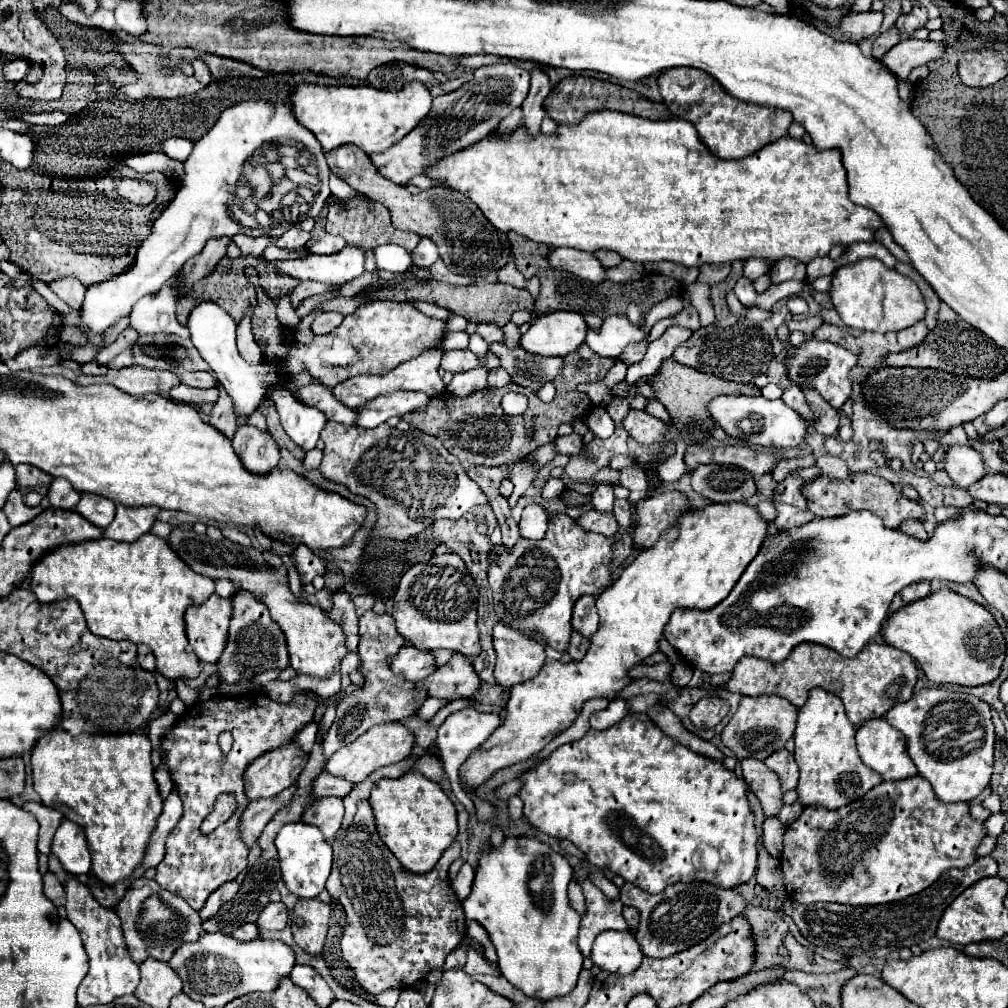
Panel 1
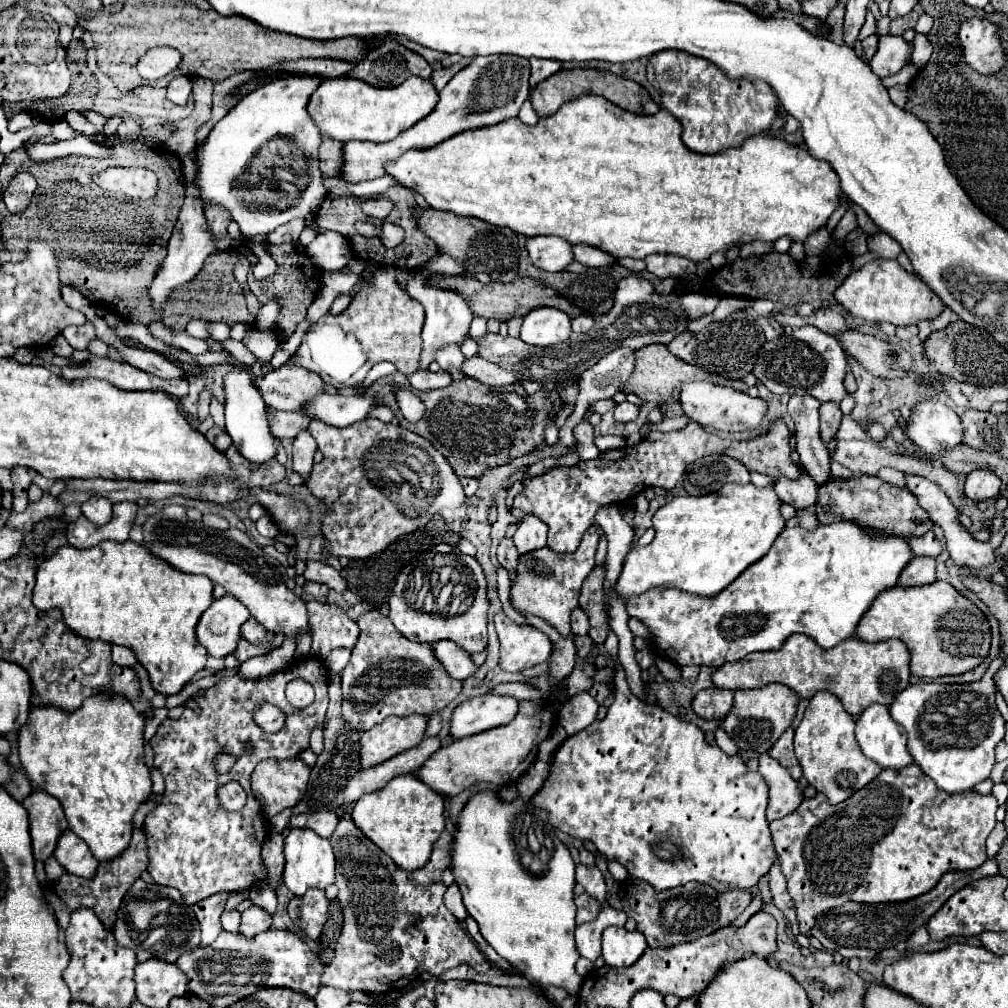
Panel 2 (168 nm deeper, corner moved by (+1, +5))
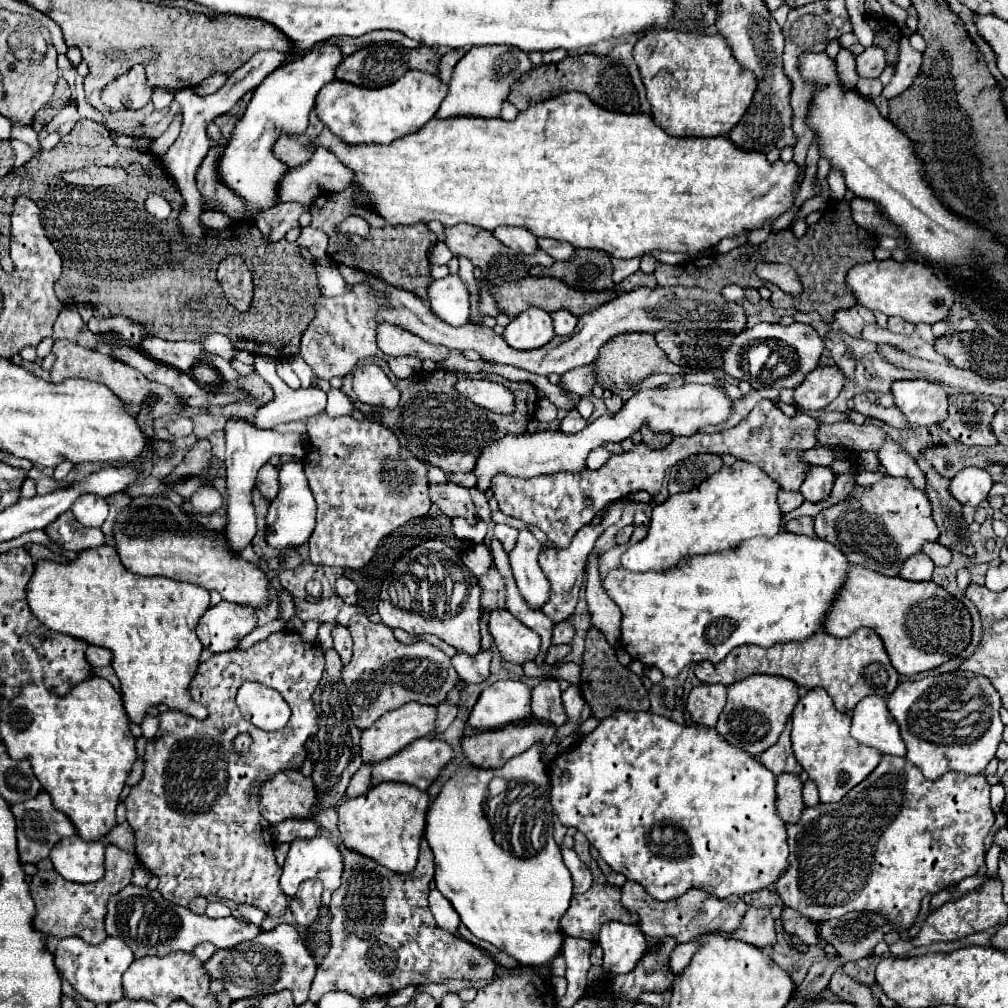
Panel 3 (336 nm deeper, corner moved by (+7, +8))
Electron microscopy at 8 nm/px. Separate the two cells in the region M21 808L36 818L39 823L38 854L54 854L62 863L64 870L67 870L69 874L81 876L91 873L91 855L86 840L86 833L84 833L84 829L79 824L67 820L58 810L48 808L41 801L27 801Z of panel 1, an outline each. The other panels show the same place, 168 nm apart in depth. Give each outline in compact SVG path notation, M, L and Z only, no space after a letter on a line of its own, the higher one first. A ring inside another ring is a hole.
M27 801L21 808L36 818L39 823L37 853L50 855L52 840L64 816L62 813L58 812L58 810L48 808L48 806L45 806L41 801Z
M65 817L56 829L51 854L60 860L69 874L81 876L91 873L91 855L86 833L79 824Z

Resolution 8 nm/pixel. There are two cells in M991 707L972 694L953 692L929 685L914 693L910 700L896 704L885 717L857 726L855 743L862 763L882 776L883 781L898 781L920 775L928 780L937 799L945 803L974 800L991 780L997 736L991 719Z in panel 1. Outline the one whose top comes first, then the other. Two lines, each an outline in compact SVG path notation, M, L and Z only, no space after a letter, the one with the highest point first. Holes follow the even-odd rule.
M929 685L907 702L892 707L885 720L906 739L907 752L918 775L932 785L937 799L968 803L989 785L993 774L997 736L990 711L987 702L972 694Z
M885 717L868 720L857 726L855 743L862 763L880 774L883 781L905 780L918 775L916 765L907 752L906 739L899 730L886 722Z

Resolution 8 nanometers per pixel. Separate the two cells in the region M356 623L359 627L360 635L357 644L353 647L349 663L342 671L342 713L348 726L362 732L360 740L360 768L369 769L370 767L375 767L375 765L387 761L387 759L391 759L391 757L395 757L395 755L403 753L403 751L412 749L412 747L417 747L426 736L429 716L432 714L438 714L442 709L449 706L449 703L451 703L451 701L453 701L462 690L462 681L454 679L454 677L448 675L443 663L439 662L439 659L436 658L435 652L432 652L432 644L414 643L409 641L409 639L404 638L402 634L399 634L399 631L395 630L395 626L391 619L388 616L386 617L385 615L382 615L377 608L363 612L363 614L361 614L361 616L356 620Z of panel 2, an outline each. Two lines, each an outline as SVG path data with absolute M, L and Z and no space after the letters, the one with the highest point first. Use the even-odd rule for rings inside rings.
M377 608L363 612L356 620L360 630L357 644L353 647L349 663L342 671L342 713L348 726L364 731L374 727L390 716L405 717L412 714L438 714L447 708L449 703L462 690L462 681L448 675L443 663L432 652L432 644L414 643L404 638L391 619L382 615Z
M393 715L373 728L362 731L360 768L375 767L403 751L417 747L426 736L428 722L428 715Z

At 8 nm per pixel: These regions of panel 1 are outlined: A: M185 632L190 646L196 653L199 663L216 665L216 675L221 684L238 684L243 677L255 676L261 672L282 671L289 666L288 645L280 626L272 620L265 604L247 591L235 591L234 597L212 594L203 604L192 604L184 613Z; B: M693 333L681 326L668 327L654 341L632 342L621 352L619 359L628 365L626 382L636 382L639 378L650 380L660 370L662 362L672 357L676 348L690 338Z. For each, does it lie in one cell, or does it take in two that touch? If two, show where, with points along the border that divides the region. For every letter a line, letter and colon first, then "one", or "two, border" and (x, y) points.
A: two, border (231, 598), (231, 615), (227, 627), (227, 640), (215, 663)
B: two, border (648, 342), (643, 357), (628, 365)

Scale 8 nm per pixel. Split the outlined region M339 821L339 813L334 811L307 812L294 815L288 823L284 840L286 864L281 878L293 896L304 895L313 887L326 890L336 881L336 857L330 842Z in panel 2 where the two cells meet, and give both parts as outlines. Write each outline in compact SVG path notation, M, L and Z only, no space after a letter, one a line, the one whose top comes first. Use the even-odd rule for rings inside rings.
M334 811L307 812L294 815L288 823L288 828L309 829L319 837L330 838L339 821L339 813Z
M290 828L285 833L284 858L286 864L281 878L293 896L304 895L313 887L326 890L336 881L336 857L330 838L319 837L309 829Z

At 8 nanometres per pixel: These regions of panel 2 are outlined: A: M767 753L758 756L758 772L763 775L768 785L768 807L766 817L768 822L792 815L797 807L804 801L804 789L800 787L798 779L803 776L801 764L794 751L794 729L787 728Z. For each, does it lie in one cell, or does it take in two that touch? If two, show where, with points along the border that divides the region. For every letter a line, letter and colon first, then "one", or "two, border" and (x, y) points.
A: two, border (768, 755), (774, 758), (797, 780)

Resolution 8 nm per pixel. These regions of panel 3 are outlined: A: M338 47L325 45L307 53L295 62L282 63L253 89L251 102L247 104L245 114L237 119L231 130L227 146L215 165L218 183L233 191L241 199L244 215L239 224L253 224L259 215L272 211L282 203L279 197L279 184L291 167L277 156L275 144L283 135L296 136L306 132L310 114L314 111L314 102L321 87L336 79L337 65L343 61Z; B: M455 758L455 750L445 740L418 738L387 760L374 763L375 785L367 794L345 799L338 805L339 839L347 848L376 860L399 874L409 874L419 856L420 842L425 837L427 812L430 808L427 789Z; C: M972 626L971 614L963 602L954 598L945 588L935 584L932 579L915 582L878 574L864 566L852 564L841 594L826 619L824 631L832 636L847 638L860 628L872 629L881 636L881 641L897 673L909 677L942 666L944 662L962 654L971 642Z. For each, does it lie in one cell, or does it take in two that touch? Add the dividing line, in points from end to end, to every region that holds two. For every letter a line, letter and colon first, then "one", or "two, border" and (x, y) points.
A: one
B: two, border (375, 784), (386, 780), (401, 781), (425, 791)
C: one

